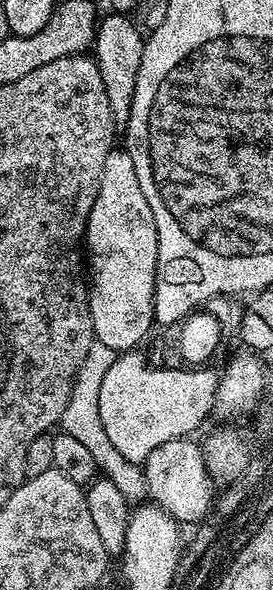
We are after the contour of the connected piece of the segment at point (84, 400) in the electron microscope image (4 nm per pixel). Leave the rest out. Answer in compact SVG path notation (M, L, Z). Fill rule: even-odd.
M95 344L88 351L84 363L80 363L80 371L74 377L72 395L68 399L68 407L64 407L64 415L60 422L61 432L72 435L83 447L92 451L92 459L97 463L99 470L123 493L124 499L131 503L142 503L147 500L146 474L142 465L133 465L104 435L104 423L100 423L100 383L104 383L104 375L108 375L108 367L112 367L116 350Z

